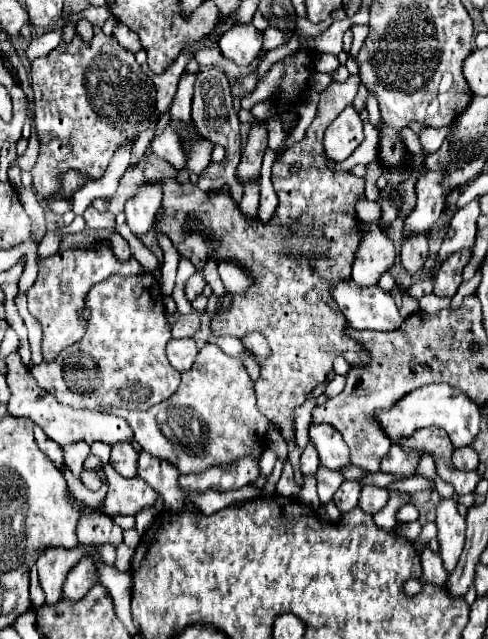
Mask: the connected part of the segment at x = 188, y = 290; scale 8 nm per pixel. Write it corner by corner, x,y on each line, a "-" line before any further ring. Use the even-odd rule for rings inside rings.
196,272
196,274
190,276
188,282
184,284
184,294
186,294
186,298
192,302
198,294
202,294
202,288
204,288
204,286
206,286
206,280
204,280
202,272

